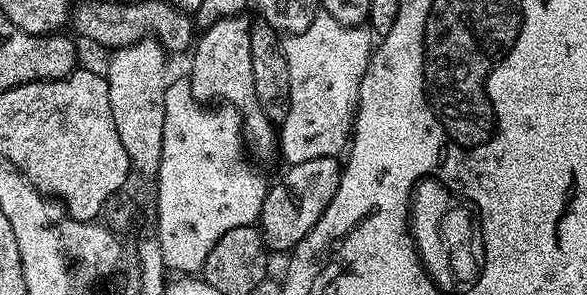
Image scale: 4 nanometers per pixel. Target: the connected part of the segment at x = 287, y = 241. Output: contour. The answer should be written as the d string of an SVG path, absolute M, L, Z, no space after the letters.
M335 157L307 160L289 165L280 182L273 181L269 185L258 219L259 232L269 251L290 252L312 231L338 190L341 169Z

